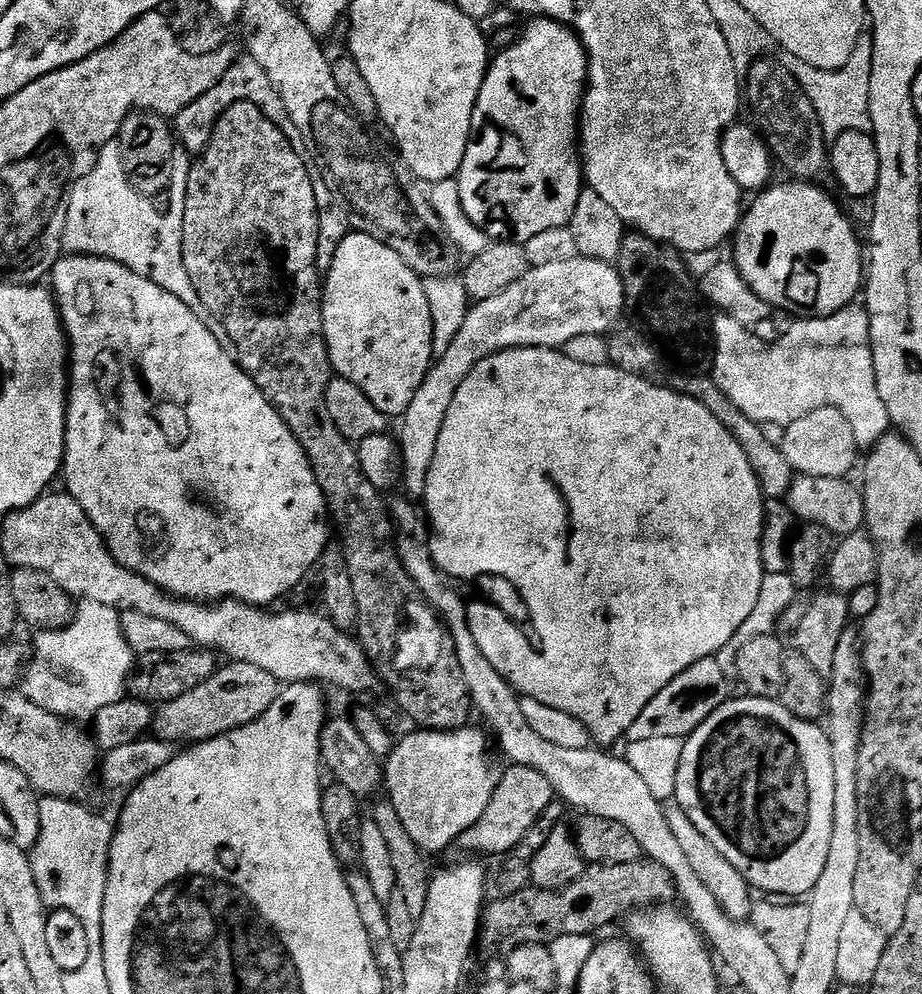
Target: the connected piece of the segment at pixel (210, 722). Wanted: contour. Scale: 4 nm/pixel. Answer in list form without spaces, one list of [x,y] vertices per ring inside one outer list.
[[[235,662],[225,665],[225,668],[224,665],[217,667],[213,676],[202,682],[202,686],[194,686],[190,694],[182,694],[182,698],[159,705],[152,717],[151,735],[157,740],[169,740],[175,744],[185,740],[183,743],[191,746],[218,738],[266,714],[278,695],[278,681],[258,666]]]

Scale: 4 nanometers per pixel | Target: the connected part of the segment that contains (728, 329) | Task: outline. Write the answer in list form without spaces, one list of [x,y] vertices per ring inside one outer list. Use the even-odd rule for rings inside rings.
[[[731,259],[720,260],[717,264],[712,264],[704,272],[704,277],[699,277],[698,287],[700,295],[713,309],[718,308],[725,312],[728,316],[716,316],[712,322],[712,339],[714,341],[714,355],[710,360],[710,379],[716,383],[718,390],[722,390],[722,394],[726,394],[726,398],[730,398],[730,402],[734,402],[734,406],[738,406],[738,410],[742,410],[742,414],[746,414],[746,418],[753,420],[755,424],[766,422],[780,423],[785,426],[793,424],[798,418],[802,418],[806,413],[814,411],[816,408],[837,408],[842,410],[842,414],[846,414],[846,422],[850,422],[850,427],[854,429],[854,438],[857,445],[871,446],[877,443],[881,437],[889,435],[890,425],[888,423],[888,415],[886,414],[886,402],[880,400],[878,394],[878,382],[874,378],[874,354],[872,353],[872,343],[870,342],[870,318],[868,317],[867,308],[859,303],[853,302],[847,308],[838,310],[829,316],[813,316],[811,318],[800,318],[792,324],[786,331],[776,339],[772,344],[764,344],[752,332],[752,327],[763,320],[773,319],[774,310],[762,298],[758,298],[758,294],[754,294],[754,290],[750,290],[750,286],[746,282],[746,278],[742,278],[742,274],[738,270],[738,266]]]

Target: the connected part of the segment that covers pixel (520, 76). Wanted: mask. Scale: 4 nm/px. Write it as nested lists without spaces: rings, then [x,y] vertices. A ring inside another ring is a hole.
[[[539,19],[534,21],[528,29],[526,27],[523,29],[519,42],[499,53],[489,63],[484,85],[478,96],[478,102],[474,106],[470,142],[458,173],[462,210],[466,210],[466,218],[470,218],[474,226],[483,228],[489,237],[514,238],[515,243],[521,246],[530,238],[534,238],[534,234],[542,234],[542,230],[569,227],[572,223],[574,206],[578,206],[578,198],[582,191],[582,153],[578,147],[578,121],[584,102],[584,90],[588,82],[588,54],[584,51],[584,44],[579,36],[568,25],[559,24],[557,20]]]

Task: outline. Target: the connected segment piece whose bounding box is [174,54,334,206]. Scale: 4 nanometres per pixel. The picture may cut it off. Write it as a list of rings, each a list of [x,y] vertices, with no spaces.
[[[241,55],[226,70],[226,74],[222,74],[219,82],[210,86],[210,90],[206,90],[206,94],[202,94],[202,98],[190,102],[190,106],[183,108],[174,117],[174,135],[177,141],[187,148],[189,153],[199,153],[210,142],[221,114],[238,102],[250,102],[254,106],[258,106],[266,114],[266,118],[270,118],[270,122],[279,126],[282,134],[286,134],[290,146],[294,146],[294,154],[298,154],[298,158],[304,160],[306,170],[310,174],[310,186],[314,186],[314,198],[322,206],[328,206],[330,202],[333,203],[334,197],[330,186],[326,182],[326,178],[322,178],[322,170],[314,162],[306,138],[302,138],[302,130],[298,130],[298,126],[294,126],[294,118],[290,118],[290,114],[286,114],[286,106],[282,102],[278,90],[270,82],[266,70],[262,70],[262,66],[258,66],[258,62],[254,62],[254,58],[250,55]]]

